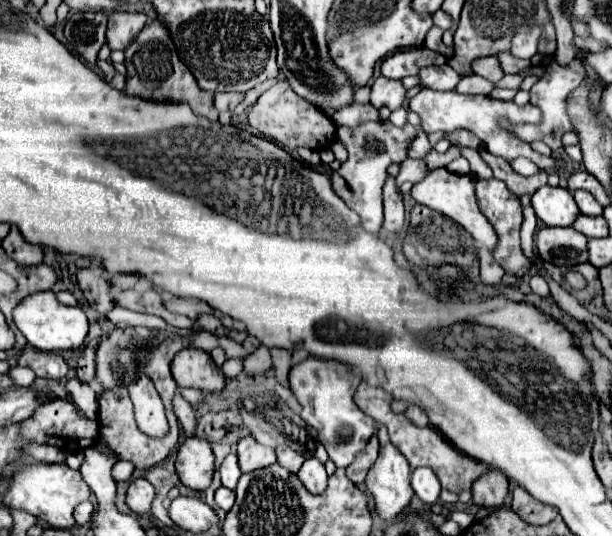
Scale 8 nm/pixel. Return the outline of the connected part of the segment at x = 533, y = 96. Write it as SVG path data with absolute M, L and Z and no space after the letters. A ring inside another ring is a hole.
M572 60L566 68L558 66L556 62L548 64L548 72L530 88L530 104L538 106L538 108L544 108L544 114L542 114L542 122L532 126L532 124L524 124L524 126L516 126L516 134L526 140L526 142L534 142L534 140L542 140L546 142L552 150L558 150L562 146L560 138L564 132L572 130L572 124L570 124L570 118L566 114L566 98L568 94L586 78L586 72L584 72L584 66L580 64L580 60Z

